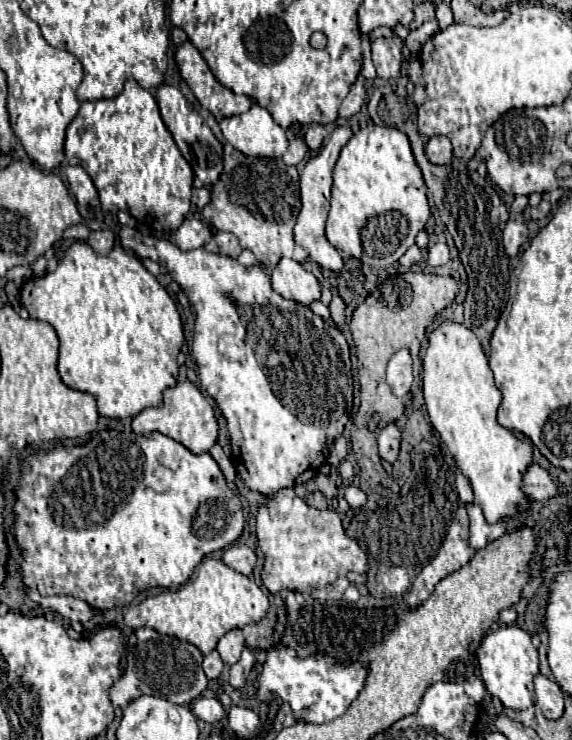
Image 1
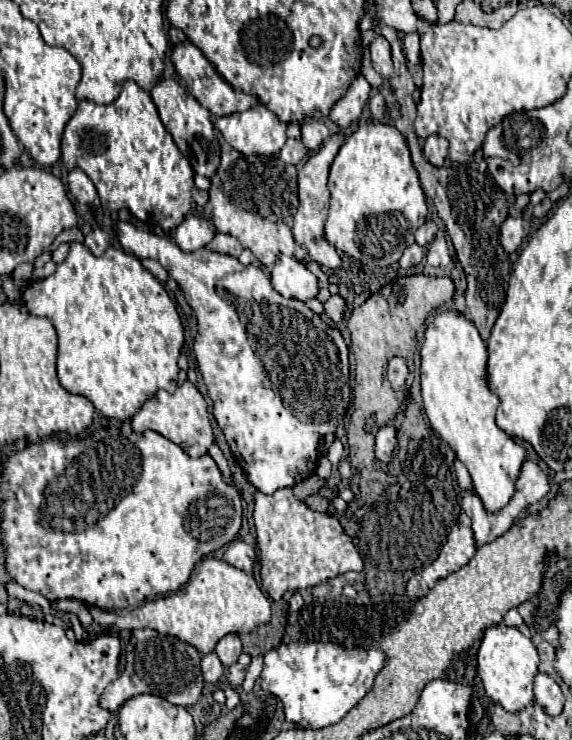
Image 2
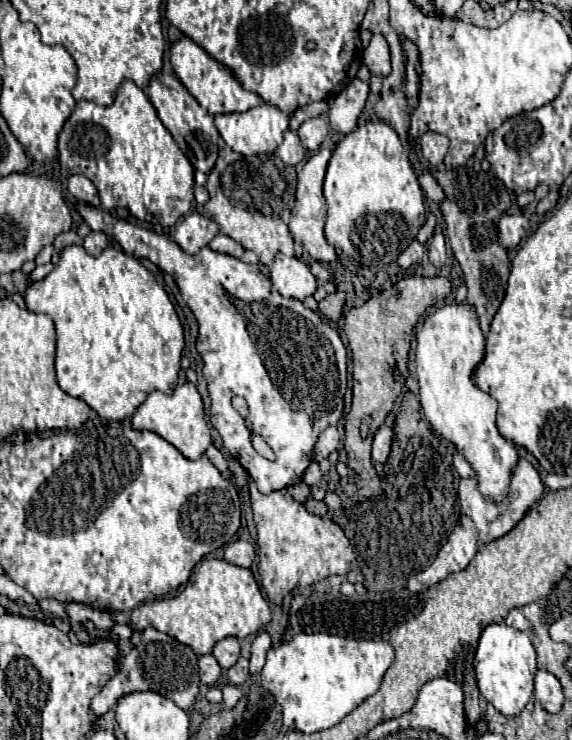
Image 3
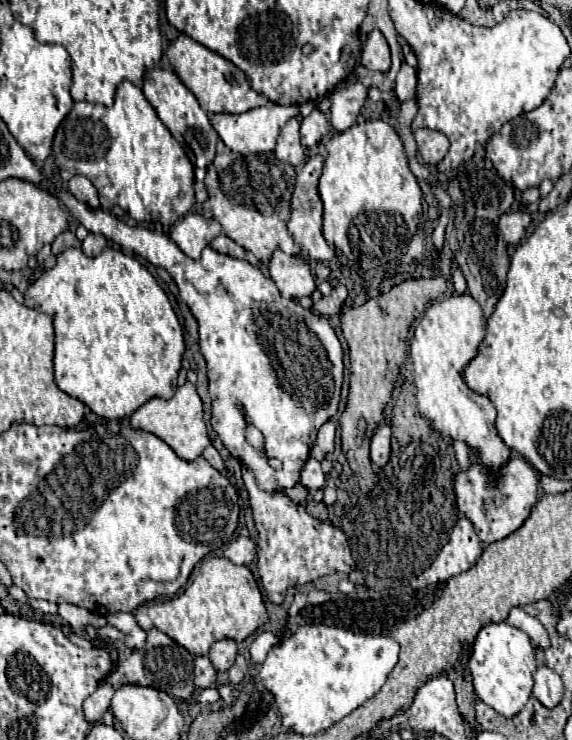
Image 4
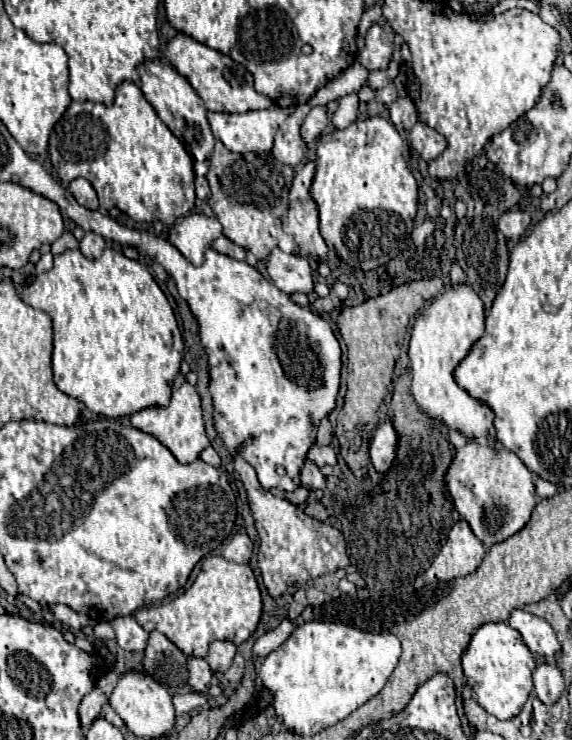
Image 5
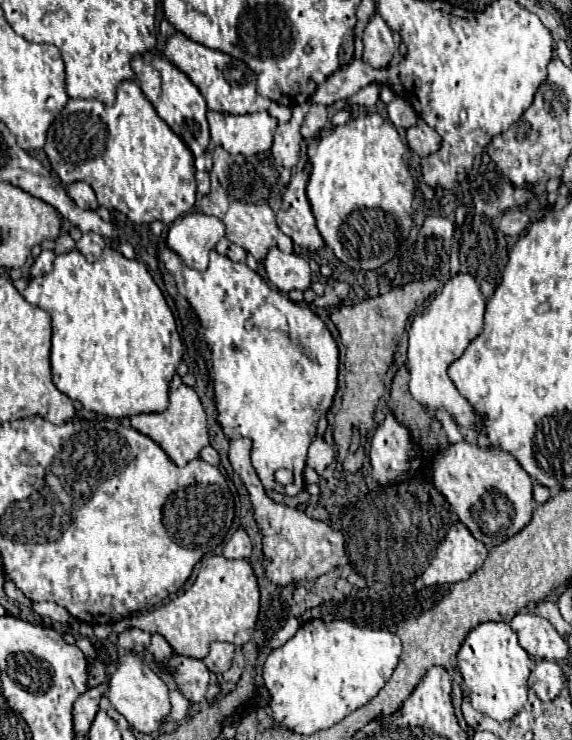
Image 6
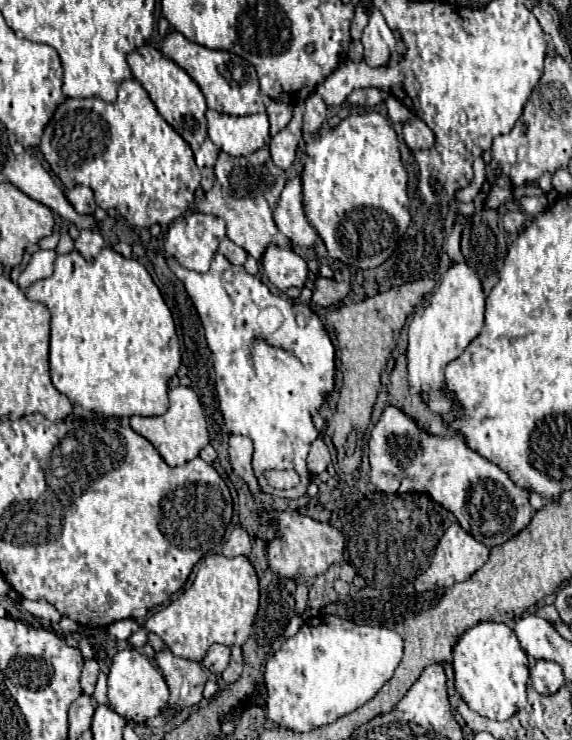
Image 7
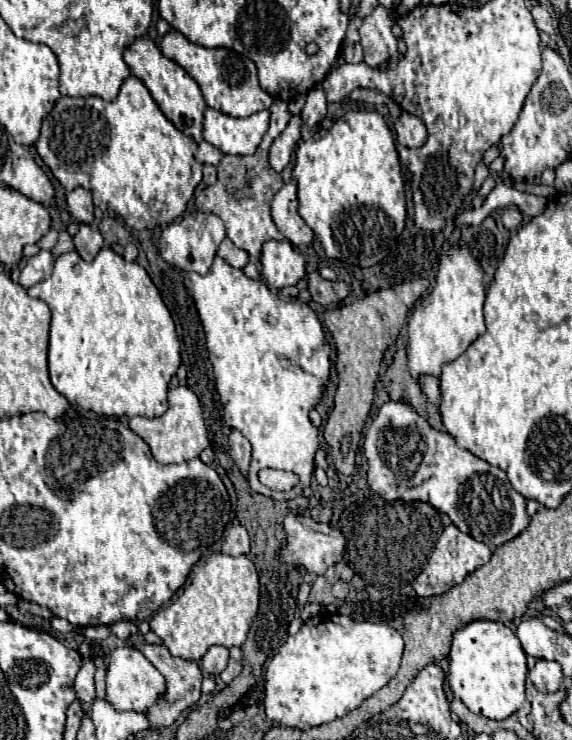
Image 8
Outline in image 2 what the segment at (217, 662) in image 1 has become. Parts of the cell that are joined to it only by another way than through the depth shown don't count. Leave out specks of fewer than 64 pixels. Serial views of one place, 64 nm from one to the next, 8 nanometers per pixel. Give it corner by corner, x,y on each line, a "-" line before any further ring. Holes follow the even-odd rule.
214,652
202,658
202,674
204,674
204,680
212,684
216,684
218,678
224,674
224,666
218,662
218,656

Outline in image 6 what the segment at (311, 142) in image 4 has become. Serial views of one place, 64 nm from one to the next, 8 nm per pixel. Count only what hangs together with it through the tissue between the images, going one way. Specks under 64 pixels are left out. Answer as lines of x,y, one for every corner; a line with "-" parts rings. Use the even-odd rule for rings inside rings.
312,104
312,106
310,106
310,112
306,114
304,124
302,124
302,136
304,136
304,138
316,136
316,134
324,128
326,122
328,122
328,110
326,110
326,106
322,106
322,104

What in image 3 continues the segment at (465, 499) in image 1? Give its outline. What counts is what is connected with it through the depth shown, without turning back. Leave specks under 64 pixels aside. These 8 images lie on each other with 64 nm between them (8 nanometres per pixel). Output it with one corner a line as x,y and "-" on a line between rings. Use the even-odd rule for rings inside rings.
458,450
455,451
453,456
453,467
457,471
460,478
468,478
474,474
467,460
462,456
462,454
460,454

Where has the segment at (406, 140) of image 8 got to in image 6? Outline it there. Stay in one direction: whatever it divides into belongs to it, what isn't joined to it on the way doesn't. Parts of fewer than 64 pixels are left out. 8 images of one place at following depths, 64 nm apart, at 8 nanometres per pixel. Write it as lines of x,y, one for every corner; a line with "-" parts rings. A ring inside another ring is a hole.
418,120
416,126
408,128
406,140
408,140
408,146
422,158
434,154
440,148
440,142
442,142
438,132
434,132
424,120

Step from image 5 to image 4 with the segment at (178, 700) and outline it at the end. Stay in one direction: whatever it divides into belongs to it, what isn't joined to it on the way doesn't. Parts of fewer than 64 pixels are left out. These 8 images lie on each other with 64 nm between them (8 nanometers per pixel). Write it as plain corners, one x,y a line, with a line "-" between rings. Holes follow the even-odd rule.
210,686
210,688
202,690
202,692
198,692
198,694
196,694
196,700
198,700
198,702
202,702
202,704
214,704
214,702
218,702
218,700
220,700
218,688

